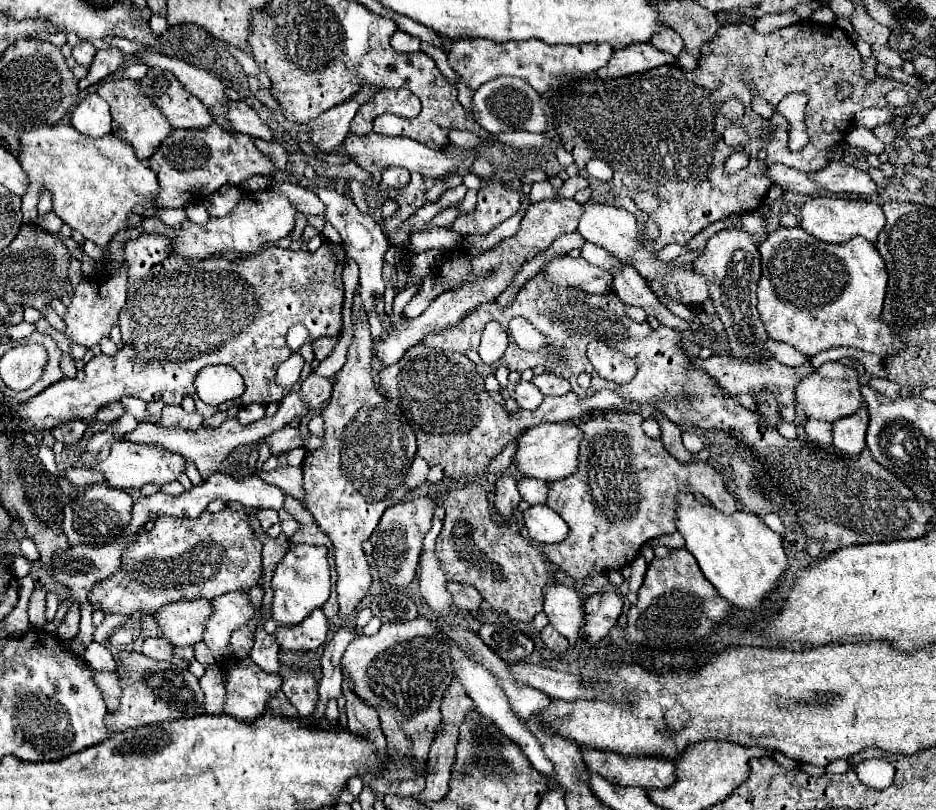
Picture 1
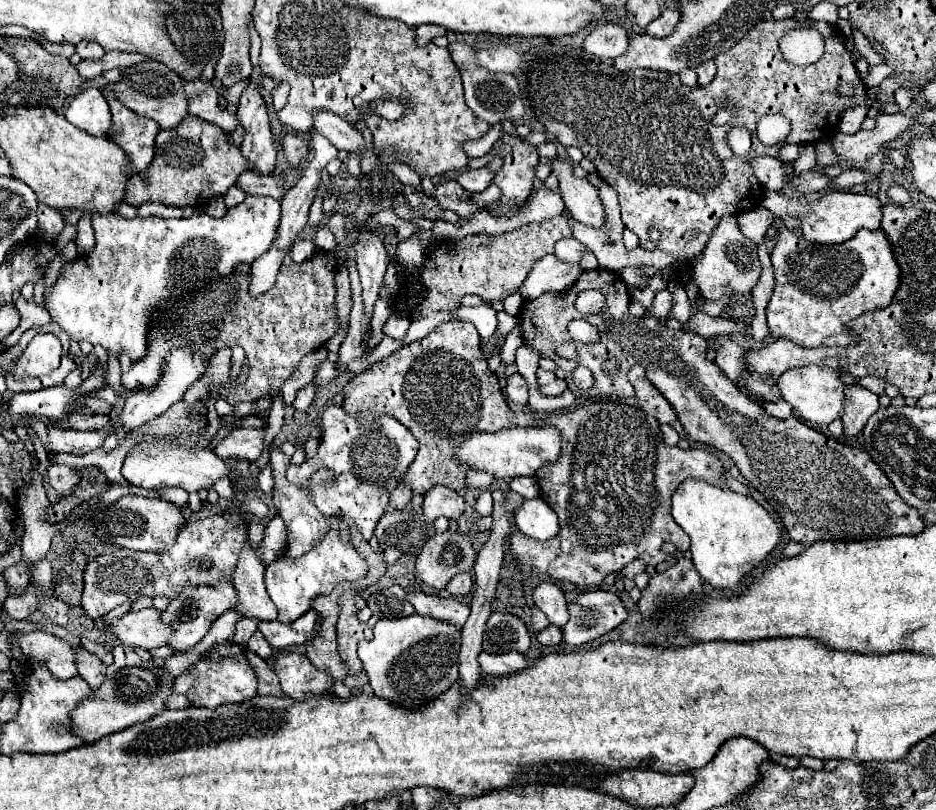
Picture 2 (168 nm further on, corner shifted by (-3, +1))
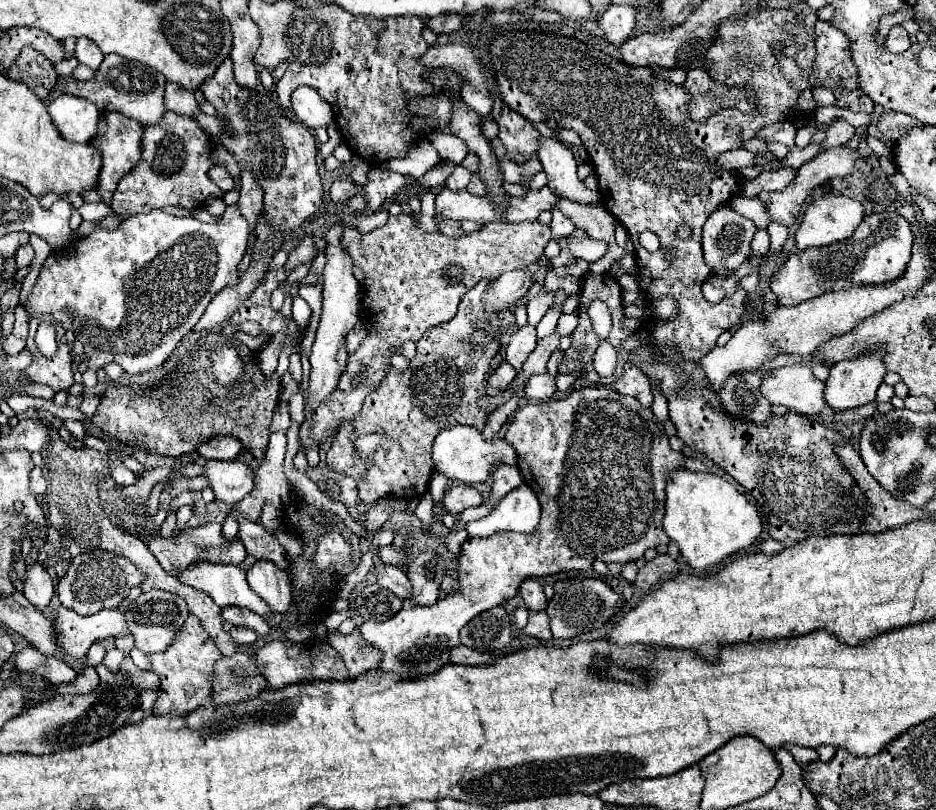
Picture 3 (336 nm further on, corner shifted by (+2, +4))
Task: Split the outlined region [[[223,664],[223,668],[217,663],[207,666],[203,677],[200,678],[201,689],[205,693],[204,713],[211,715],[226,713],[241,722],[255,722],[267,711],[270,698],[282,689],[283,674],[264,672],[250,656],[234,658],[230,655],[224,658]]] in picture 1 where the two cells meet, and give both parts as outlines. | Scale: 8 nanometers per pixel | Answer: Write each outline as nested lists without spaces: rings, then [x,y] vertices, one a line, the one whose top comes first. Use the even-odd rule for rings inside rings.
[[[230,655],[224,658],[223,664],[226,688],[224,713],[241,720],[241,722],[255,722],[261,714],[267,711],[270,698],[282,689],[283,674],[264,672],[257,666],[256,662],[252,661],[250,656],[234,658]]]
[[[218,664],[207,666],[203,677],[200,678],[202,692],[205,693],[204,713],[211,715],[224,714],[225,703],[225,673]]]

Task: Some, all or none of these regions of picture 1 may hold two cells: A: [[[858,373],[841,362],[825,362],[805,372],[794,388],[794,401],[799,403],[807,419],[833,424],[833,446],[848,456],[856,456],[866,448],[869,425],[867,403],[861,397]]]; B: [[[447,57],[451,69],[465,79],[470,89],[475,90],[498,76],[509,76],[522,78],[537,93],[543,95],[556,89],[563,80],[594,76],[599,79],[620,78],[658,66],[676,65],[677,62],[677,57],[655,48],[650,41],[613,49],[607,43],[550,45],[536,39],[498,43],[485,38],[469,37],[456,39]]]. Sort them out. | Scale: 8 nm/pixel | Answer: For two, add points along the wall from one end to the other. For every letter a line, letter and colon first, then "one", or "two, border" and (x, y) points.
A: two, border (863, 402), (852, 413), (831, 422)
B: two, border (614, 49), (608, 61), (595, 75)

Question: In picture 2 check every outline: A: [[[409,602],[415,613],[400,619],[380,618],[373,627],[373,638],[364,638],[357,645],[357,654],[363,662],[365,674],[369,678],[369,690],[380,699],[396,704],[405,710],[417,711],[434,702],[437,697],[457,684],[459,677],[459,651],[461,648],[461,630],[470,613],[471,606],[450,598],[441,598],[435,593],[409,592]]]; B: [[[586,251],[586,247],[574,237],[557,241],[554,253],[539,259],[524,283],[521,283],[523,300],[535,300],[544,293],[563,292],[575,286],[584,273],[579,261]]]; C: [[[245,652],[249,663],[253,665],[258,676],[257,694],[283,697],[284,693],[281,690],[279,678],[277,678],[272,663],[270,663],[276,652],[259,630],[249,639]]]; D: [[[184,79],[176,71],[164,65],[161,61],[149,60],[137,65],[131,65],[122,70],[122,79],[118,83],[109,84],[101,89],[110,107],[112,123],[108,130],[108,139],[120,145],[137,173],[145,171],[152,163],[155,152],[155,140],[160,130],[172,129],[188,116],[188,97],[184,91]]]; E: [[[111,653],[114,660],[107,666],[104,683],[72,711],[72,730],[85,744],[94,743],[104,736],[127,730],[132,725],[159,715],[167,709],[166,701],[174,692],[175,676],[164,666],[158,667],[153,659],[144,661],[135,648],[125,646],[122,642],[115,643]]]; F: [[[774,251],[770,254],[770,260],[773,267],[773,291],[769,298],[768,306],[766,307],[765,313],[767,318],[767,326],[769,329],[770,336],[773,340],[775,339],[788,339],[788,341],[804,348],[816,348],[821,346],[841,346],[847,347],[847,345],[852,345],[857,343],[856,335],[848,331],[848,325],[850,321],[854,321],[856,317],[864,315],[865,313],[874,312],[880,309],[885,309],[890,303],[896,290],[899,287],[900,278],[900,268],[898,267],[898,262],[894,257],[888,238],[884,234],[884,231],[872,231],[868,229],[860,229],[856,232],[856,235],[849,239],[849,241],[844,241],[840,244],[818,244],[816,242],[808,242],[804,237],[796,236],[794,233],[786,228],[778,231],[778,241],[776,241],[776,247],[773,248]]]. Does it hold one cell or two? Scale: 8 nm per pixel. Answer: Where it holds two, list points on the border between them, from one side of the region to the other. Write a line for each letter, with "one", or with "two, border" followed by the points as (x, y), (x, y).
A: two, border (415, 611), (417, 614), (432, 616), (441, 621), (450, 622), (459, 629)
B: two, border (552, 253), (562, 260), (578, 263)
C: two, border (246, 647), (249, 647), (269, 662)
D: two, border (108, 87), (115, 92), (117, 97), (126, 106), (138, 114), (155, 120), (160, 129)
E: one
F: one

